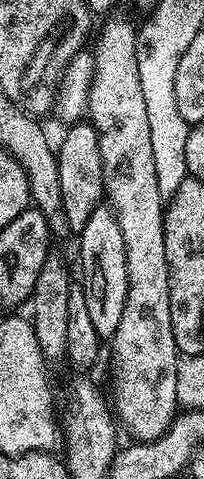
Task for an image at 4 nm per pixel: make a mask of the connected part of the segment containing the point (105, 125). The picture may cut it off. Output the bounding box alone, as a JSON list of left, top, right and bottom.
[86,18,178,442]

